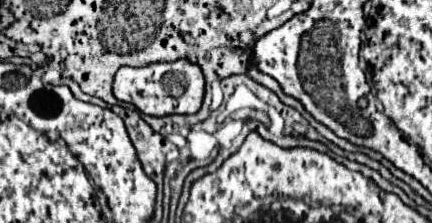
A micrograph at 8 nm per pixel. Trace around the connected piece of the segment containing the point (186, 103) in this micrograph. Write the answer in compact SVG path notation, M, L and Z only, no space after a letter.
M181 58L177 62L155 62L141 68L121 66L113 82L113 94L121 102L137 106L143 114L169 116L169 114L195 114L203 102L203 74L201 66Z

